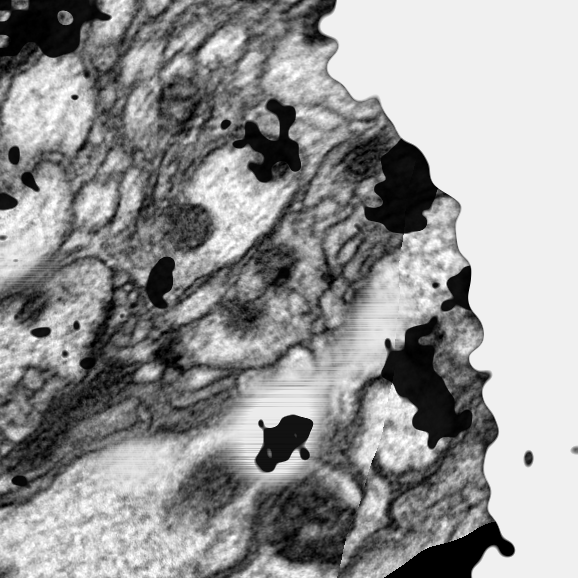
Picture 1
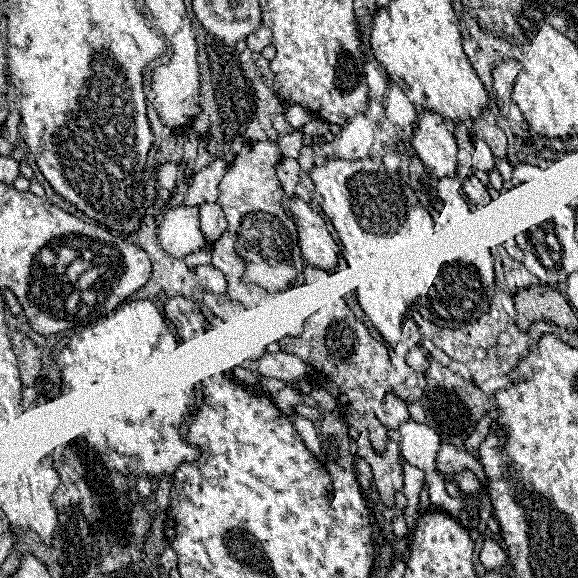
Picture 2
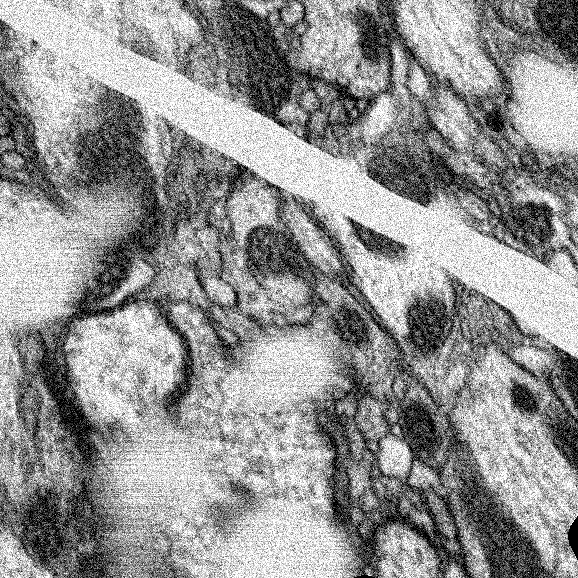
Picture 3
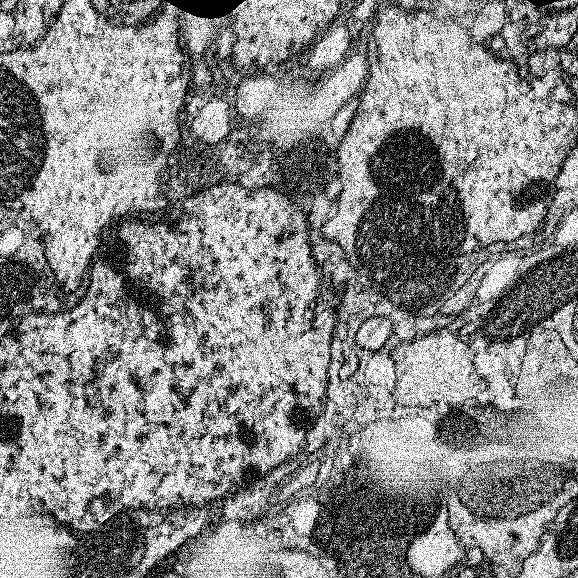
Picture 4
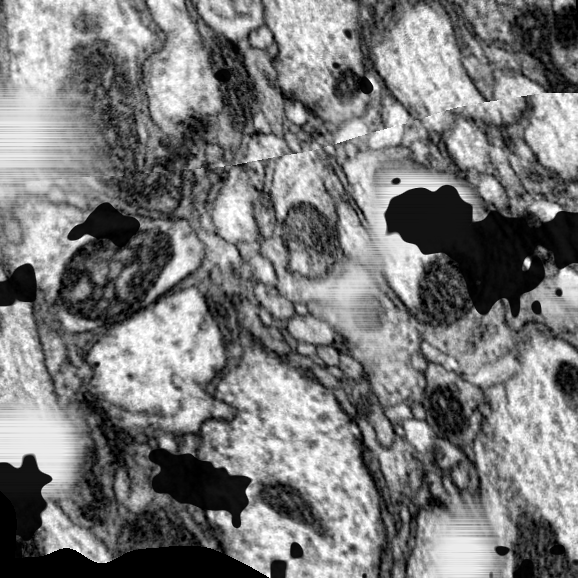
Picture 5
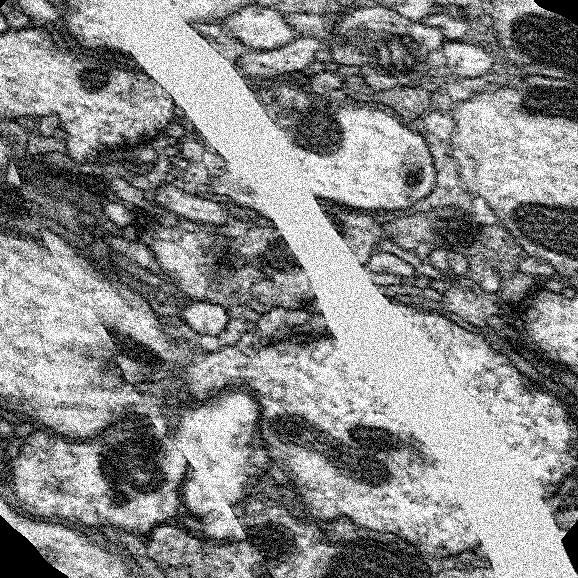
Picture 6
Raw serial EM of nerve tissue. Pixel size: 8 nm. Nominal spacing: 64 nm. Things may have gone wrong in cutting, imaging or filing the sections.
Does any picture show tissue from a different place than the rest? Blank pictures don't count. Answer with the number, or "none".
4

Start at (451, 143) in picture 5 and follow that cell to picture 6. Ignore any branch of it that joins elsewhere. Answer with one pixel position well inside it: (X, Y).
(259, 27)

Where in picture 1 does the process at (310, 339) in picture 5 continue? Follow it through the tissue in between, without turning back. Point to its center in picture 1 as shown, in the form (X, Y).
(333, 311)

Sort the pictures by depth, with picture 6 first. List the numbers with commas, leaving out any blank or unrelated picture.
6, 1, 3, 2, 5

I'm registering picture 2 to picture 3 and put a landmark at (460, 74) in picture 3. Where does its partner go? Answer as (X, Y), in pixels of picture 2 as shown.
(437, 87)

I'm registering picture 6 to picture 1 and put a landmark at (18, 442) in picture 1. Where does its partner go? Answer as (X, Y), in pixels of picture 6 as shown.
(7, 184)

